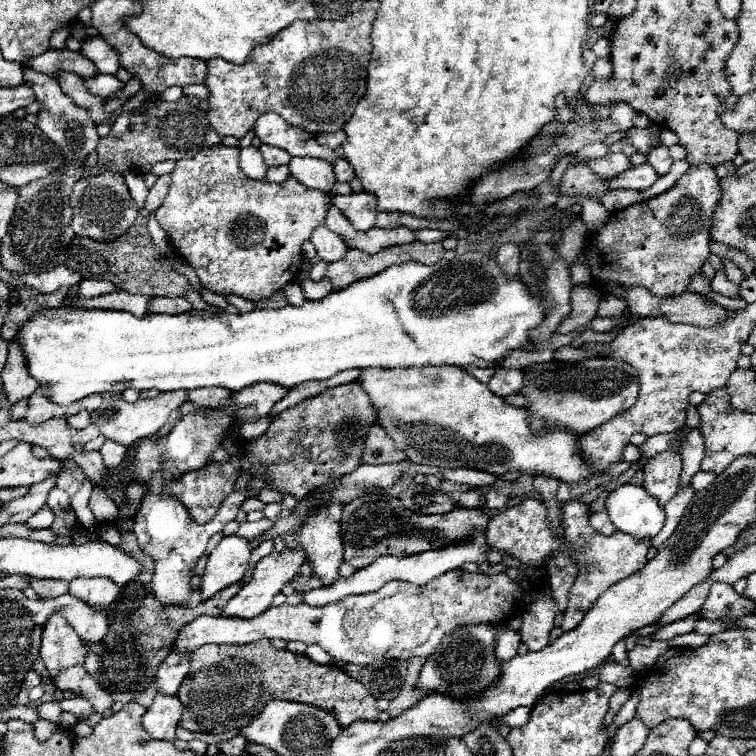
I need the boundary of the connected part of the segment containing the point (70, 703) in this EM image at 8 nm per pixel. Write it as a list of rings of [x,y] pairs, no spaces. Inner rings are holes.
[[[82,697],[62,699],[60,707],[62,707],[62,711],[68,711],[68,713],[76,715],[78,719],[86,719],[86,717],[90,717],[94,713],[94,707],[86,699],[82,699]]]

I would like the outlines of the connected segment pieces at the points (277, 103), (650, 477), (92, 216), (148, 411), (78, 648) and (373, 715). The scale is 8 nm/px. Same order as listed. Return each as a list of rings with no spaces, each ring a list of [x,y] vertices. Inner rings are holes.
[[[366,1],[362,11],[354,11],[354,15],[346,15],[346,19],[314,19],[308,23],[292,23],[290,27],[282,29],[270,43],[266,43],[266,47],[258,47],[258,51],[254,51],[254,55],[250,55],[244,65],[234,65],[226,59],[210,59],[206,87],[210,89],[208,119],[212,129],[222,137],[232,135],[240,139],[254,129],[254,123],[262,113],[274,111],[290,125],[300,127],[312,135],[340,131],[352,117],[356,103],[366,93],[366,67],[372,51],[370,33],[378,7],[378,1]]]
[[[674,445],[674,449],[662,451],[656,457],[652,457],[644,467],[644,489],[658,499],[658,503],[668,503],[680,483],[682,475],[682,459],[680,459],[680,447]]]
[[[106,171],[100,175],[80,179],[74,185],[70,201],[74,207],[74,219],[70,223],[74,227],[74,233],[78,237],[90,237],[96,241],[118,239],[120,235],[124,235],[128,231],[130,225],[134,225],[136,215],[138,215],[138,207],[128,193],[124,177],[114,171]]]
[[[180,389],[180,391],[170,391],[170,393],[158,393],[154,399],[138,399],[136,403],[126,403],[124,399],[120,399],[120,409],[110,409],[110,411],[94,411],[92,413],[92,421],[94,425],[100,429],[102,435],[106,435],[106,439],[122,443],[122,445],[132,445],[136,439],[148,437],[152,433],[156,433],[168,419],[168,415],[178,409],[180,405],[184,405],[188,401],[188,391]]]
[[[62,615],[50,617],[50,623],[42,633],[40,657],[46,663],[50,679],[56,679],[64,669],[72,665],[84,665],[84,643],[74,631],[70,631],[70,627],[66,627],[66,619],[62,619]]]
[[[266,639],[246,645],[206,645],[194,651],[178,699],[184,705],[180,727],[198,733],[242,729],[270,699],[298,701],[326,709],[342,727],[354,721],[376,721],[380,715],[370,691],[362,683],[350,679],[340,667],[320,665],[306,655],[274,649]]]

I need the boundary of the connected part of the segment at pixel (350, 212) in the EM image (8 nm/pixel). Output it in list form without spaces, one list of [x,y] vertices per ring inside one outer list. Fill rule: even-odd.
[[[350,193],[350,195],[334,195],[332,203],[344,213],[344,217],[354,225],[358,231],[368,231],[374,227],[378,209],[376,209],[376,195],[372,193]]]

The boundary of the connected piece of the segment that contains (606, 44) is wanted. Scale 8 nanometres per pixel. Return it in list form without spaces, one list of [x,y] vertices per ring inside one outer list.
[[[602,37],[602,39],[598,39],[594,45],[592,45],[592,51],[598,55],[598,57],[610,57],[610,53],[612,53],[612,43],[610,43],[610,39],[606,39],[606,37]]]

